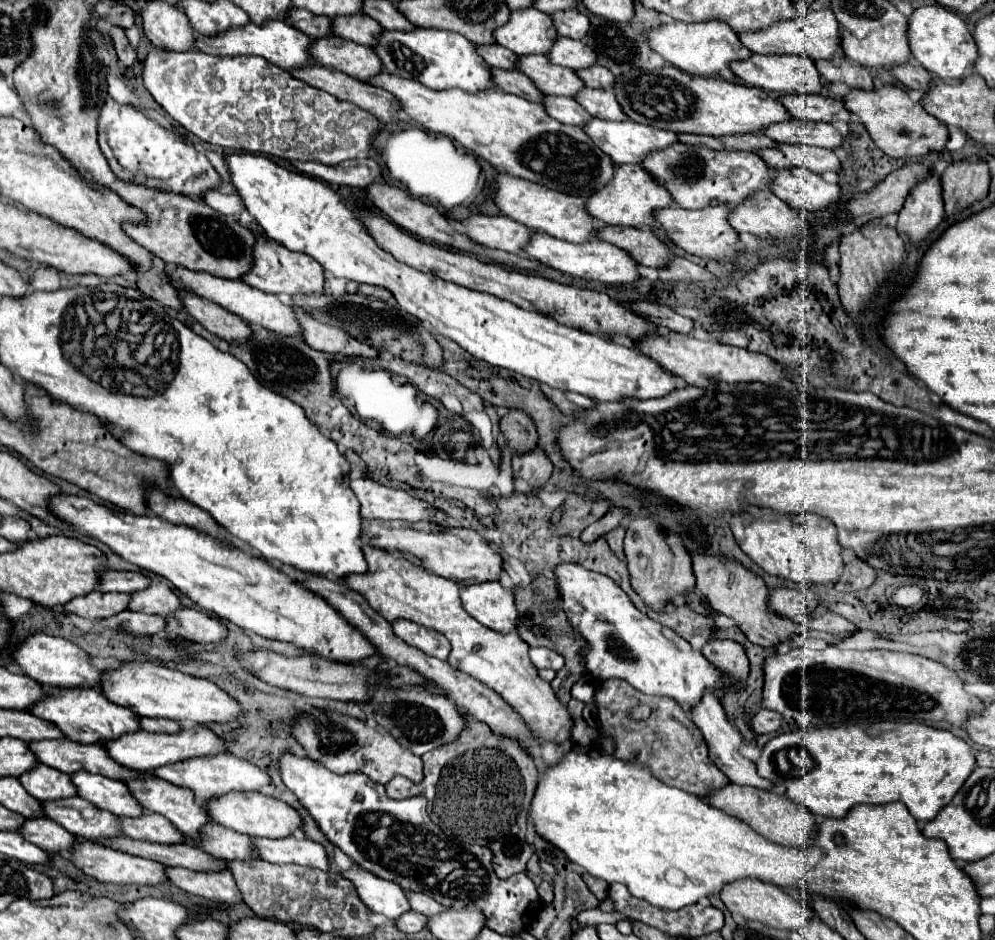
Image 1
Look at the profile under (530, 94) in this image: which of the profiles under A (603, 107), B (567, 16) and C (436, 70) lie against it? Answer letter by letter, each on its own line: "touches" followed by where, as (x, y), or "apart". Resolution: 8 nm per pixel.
A: apart
B: apart
C: touches (492, 78)

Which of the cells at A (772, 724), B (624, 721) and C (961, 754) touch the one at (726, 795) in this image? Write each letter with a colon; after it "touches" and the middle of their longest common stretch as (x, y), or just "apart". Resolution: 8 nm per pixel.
A: apart
B: touches (715, 788)
C: touches (799, 804)

